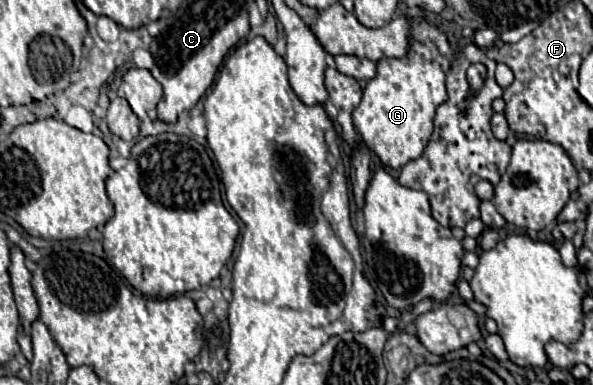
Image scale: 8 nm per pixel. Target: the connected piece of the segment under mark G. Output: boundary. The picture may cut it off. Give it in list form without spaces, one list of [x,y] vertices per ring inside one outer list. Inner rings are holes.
[[[411,18],[409,22],[411,22],[411,30],[409,30],[411,46],[409,46],[407,56],[405,58],[383,58],[377,62],[377,76],[367,82],[361,104],[351,114],[353,126],[355,126],[357,134],[361,136],[361,140],[365,142],[365,146],[369,150],[373,150],[387,168],[393,168],[393,170],[403,168],[407,162],[411,162],[423,154],[423,150],[431,138],[431,132],[433,132],[435,110],[447,98],[445,74],[455,56],[443,30],[439,30],[437,26],[431,26],[425,18]]]

